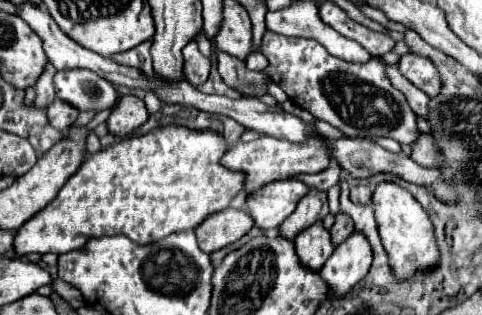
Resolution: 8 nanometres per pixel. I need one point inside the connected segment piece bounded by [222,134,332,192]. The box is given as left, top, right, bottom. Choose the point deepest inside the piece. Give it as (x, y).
(265, 159)

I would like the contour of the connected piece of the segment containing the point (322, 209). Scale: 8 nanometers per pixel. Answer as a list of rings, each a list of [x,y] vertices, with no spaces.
[[[310,188],[308,194],[298,202],[294,214],[290,214],[290,218],[286,218],[286,222],[282,222],[280,232],[282,236],[286,236],[288,240],[294,240],[294,236],[304,230],[306,226],[310,226],[316,220],[322,220],[328,214],[328,200],[326,200],[326,190],[318,190],[318,188]]]

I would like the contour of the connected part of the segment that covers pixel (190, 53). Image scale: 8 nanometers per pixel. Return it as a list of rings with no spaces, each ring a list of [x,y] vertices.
[[[188,42],[182,54],[184,54],[184,78],[192,86],[204,84],[208,78],[208,70],[210,70],[210,58],[200,54],[196,42]]]

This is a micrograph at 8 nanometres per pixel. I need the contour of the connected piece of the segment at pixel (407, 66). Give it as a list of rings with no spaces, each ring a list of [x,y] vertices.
[[[408,53],[401,57],[398,67],[406,78],[410,78],[410,82],[414,82],[416,88],[428,96],[436,96],[440,92],[440,76],[430,60]]]

